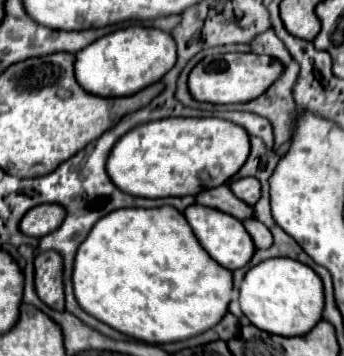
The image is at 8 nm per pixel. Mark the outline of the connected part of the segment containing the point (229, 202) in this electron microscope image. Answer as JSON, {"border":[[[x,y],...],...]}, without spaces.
{"border":[[[222,184],[218,188],[210,188],[202,194],[196,196],[198,204],[204,204],[204,206],[210,206],[210,208],[216,208],[216,210],[222,210],[230,216],[236,216],[238,220],[246,220],[246,218],[252,218],[254,216],[254,208],[248,206],[246,202],[238,200],[232,190],[228,188],[228,184]]]}

